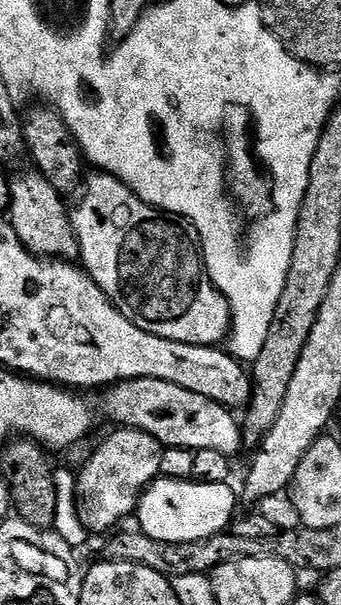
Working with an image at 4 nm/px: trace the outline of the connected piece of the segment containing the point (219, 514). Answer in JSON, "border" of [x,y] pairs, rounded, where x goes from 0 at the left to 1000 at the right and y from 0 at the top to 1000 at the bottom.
{"border":[[[466,790],[425,808],[405,840],[408,876],[452,894],[566,898],[654,884],[672,876],[692,845],[692,818],[669,798]]]}

